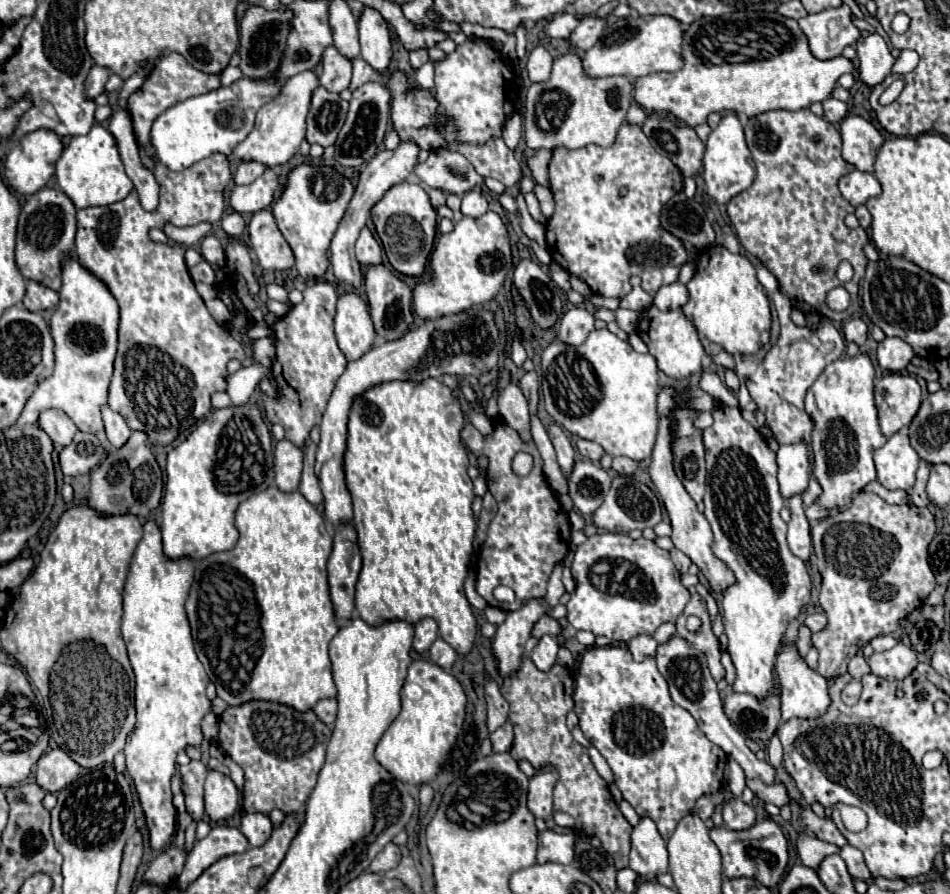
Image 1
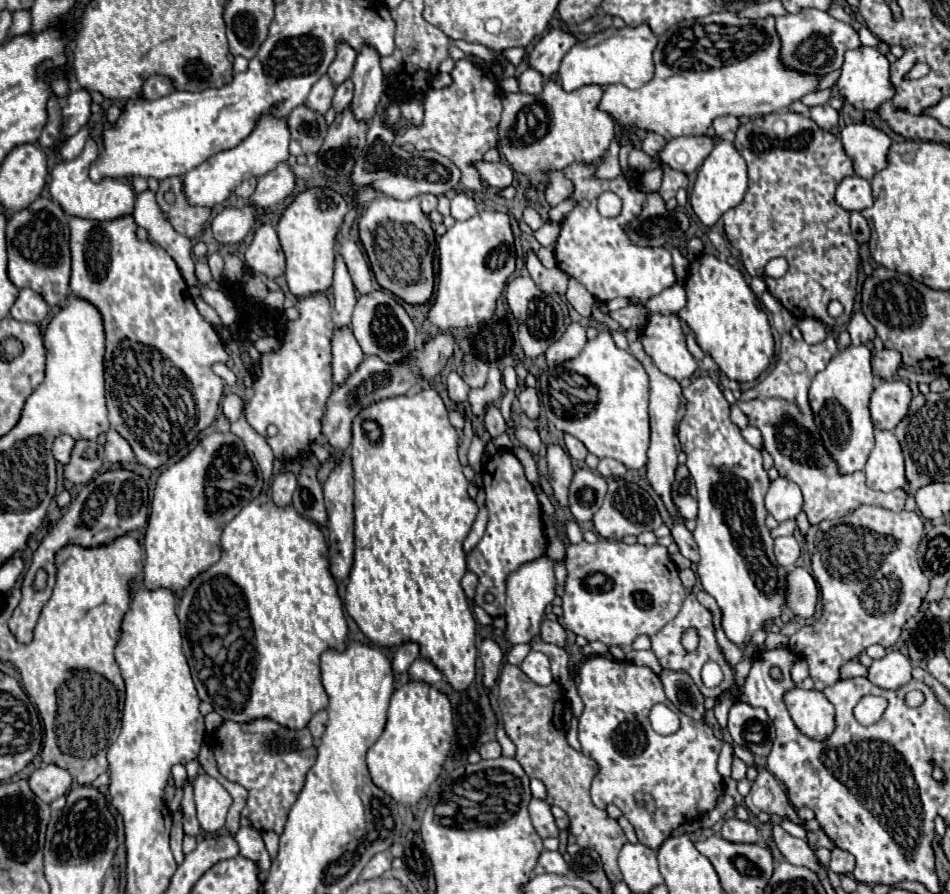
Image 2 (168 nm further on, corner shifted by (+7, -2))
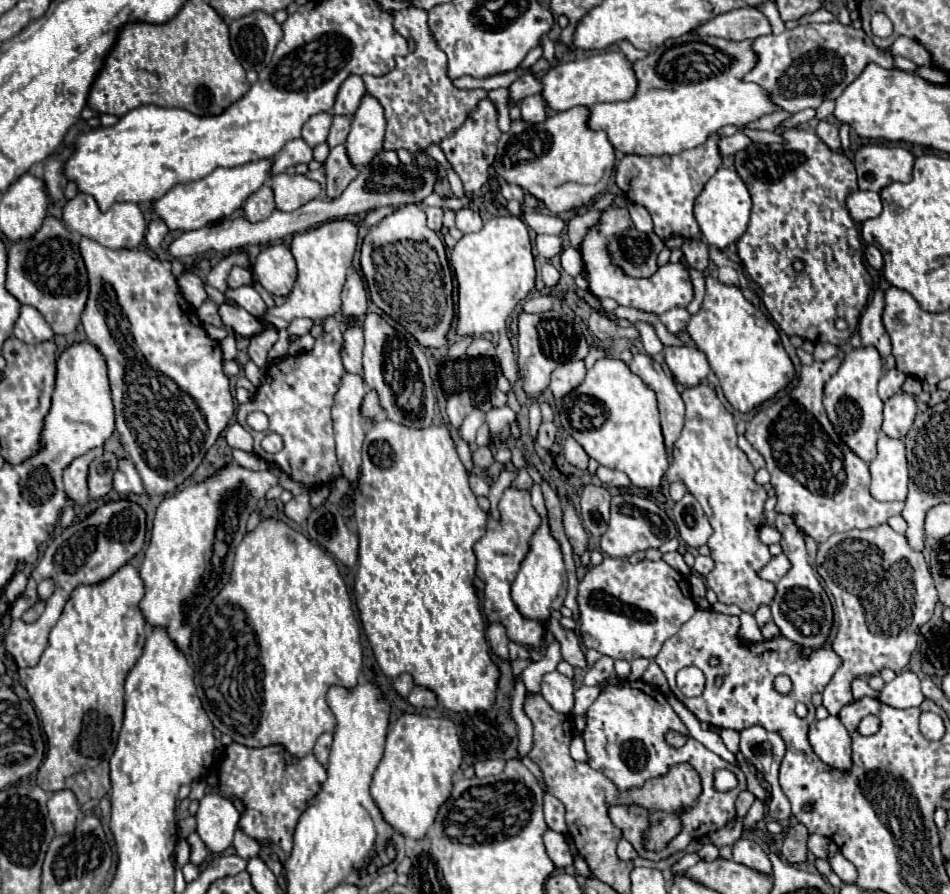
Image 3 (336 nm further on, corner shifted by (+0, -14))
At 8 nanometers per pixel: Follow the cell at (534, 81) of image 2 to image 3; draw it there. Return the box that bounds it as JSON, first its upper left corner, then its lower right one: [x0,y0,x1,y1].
[521,93,547,123]

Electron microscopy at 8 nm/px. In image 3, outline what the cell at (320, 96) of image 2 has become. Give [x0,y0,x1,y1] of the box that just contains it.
[303,113,333,147]

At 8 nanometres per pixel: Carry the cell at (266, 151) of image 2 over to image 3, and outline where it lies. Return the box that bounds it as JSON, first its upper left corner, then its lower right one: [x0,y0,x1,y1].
[153,157,273,231]

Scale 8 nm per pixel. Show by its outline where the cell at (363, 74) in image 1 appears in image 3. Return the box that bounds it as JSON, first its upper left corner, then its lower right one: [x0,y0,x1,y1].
[327,115,351,147]

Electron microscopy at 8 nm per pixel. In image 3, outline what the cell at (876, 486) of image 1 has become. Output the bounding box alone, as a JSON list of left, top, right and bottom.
[745,357,903,543]

